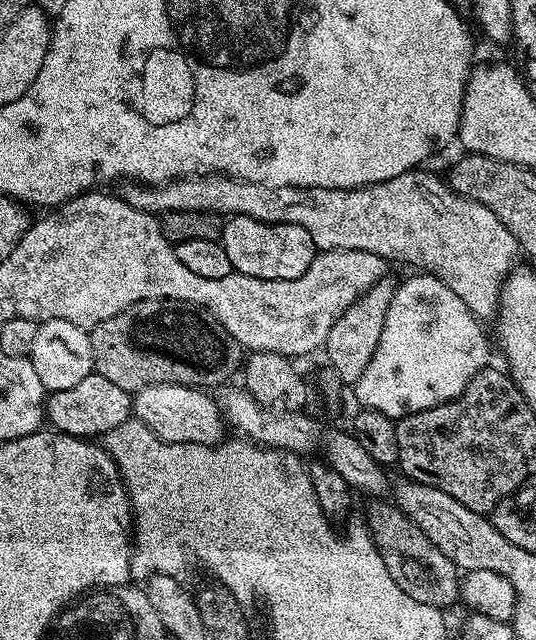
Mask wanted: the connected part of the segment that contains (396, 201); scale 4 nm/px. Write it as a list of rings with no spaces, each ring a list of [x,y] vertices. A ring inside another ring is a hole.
[[[414,169],[408,173],[397,175],[393,179],[385,179],[381,183],[373,183],[372,185],[363,185],[360,189],[322,189],[321,187],[297,187],[296,185],[264,185],[253,181],[244,181],[242,179],[232,179],[222,175],[192,175],[182,179],[176,179],[170,183],[161,185],[148,185],[146,183],[127,183],[121,196],[123,200],[129,202],[133,207],[143,209],[146,213],[154,213],[162,215],[169,211],[205,211],[206,213],[217,213],[220,215],[234,215],[243,213],[246,217],[253,219],[261,219],[265,223],[293,223],[297,227],[305,227],[305,231],[309,231],[309,235],[313,235],[313,243],[316,250],[325,249],[352,249],[353,251],[369,251],[373,255],[382,257],[388,263],[394,263],[395,260],[404,261],[407,265],[416,265],[416,270],[422,271],[424,274],[437,278],[441,283],[445,283],[449,287],[449,291],[453,291],[453,295],[457,295],[457,299],[461,299],[461,303],[465,303],[465,307],[469,307],[472,315],[480,319],[494,318],[499,311],[499,290],[503,288],[503,280],[507,274],[512,272],[513,266],[516,264],[515,253],[517,254],[517,246],[515,244],[515,236],[511,234],[503,223],[489,211],[483,204],[477,203],[475,200],[469,200],[467,197],[461,196],[459,193],[452,191],[446,180],[437,177],[433,173],[425,171],[426,169]]]

